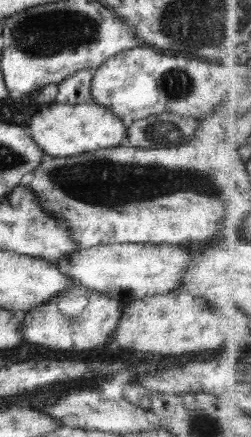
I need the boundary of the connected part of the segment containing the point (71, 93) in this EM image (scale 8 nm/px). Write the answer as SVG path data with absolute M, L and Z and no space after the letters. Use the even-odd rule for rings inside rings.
M80 69L57 85L57 95L54 102L61 104L81 104L90 101L90 81L94 69Z

